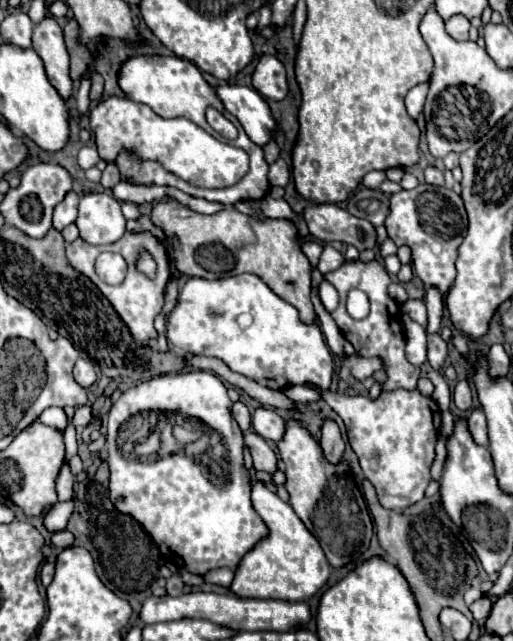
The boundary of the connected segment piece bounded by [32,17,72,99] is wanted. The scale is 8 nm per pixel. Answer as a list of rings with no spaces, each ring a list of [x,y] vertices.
[[[44,17],[32,31],[32,49],[40,55],[46,67],[46,75],[54,89],[68,99],[72,95],[72,81],[68,77],[70,57],[64,47],[62,29],[52,17]]]

